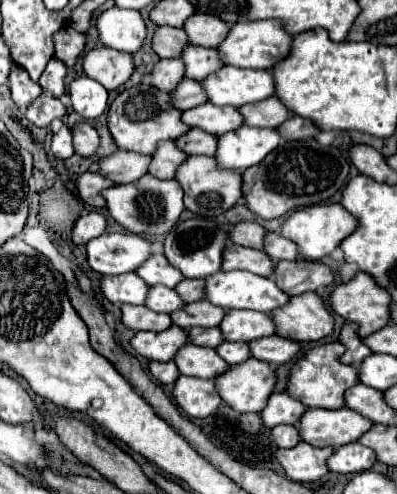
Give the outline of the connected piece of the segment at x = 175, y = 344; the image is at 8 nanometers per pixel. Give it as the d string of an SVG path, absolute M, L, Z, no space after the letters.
M172 325L170 329L166 329L162 333L138 331L130 339L132 349L150 361L172 361L176 351L182 347L182 343L188 343L186 331L176 325Z

